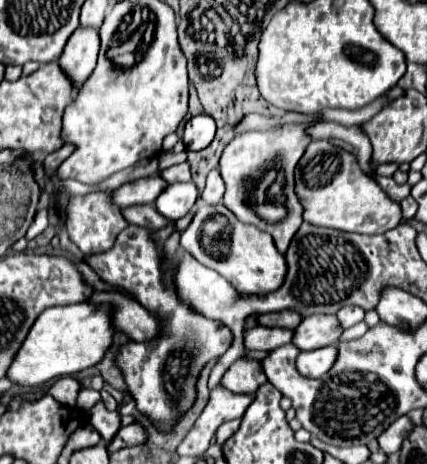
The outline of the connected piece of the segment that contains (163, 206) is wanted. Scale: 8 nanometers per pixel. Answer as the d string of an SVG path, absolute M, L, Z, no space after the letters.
M176 182L170 184L158 198L156 208L160 214L166 214L170 220L178 220L190 212L190 208L198 200L198 188L194 182Z

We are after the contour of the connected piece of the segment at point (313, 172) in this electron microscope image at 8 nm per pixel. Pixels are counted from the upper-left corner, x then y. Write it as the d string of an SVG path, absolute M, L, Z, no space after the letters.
M314 140L306 154L302 156L302 162L296 170L296 194L304 206L304 220L316 226L336 228L342 232L358 232L358 234L382 234L392 228L396 228L402 222L402 208L400 202L386 196L386 192L378 186L376 180L372 180L358 164L356 154L334 146L330 140Z

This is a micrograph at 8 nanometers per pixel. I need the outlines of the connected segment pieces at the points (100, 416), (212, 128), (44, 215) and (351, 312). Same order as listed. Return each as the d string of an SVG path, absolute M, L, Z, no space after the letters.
M98 402L98 404L88 412L88 422L100 432L104 444L108 444L110 438L114 438L116 432L120 430L120 426L122 426L120 414L118 414L118 412L114 412L114 414L108 412L102 402Z
M208 114L194 116L186 122L184 128L184 144L188 150L202 150L206 148L216 132L216 122Z
M40 208L36 218L34 218L34 222L32 222L32 226L30 226L30 230L28 230L28 234L26 234L26 240L36 238L46 228L48 228L48 212L46 212L46 208Z
M344 306L342 310L338 310L338 320L342 322L344 328L350 328L356 322L364 320L364 310L360 306Z

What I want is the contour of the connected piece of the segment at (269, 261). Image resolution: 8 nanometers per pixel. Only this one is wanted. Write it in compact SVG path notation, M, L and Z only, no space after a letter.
M200 206L192 216L188 228L180 234L180 246L190 252L200 264L220 272L238 294L242 296L266 296L276 292L286 278L286 258L274 246L274 240L268 232L258 230L252 224L240 222L228 208L218 206Z

